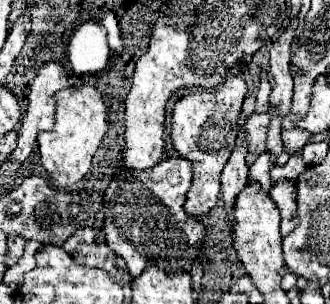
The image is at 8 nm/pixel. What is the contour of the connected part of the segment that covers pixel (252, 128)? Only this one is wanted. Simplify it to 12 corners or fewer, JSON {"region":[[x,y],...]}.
{"region":[[276,109],[252,113],[246,123],[248,165],[266,151]]}

